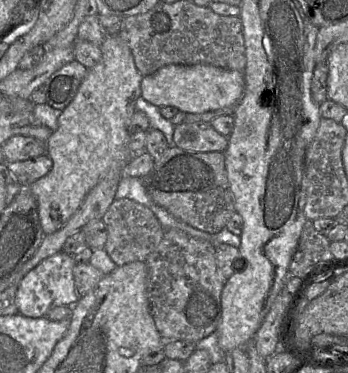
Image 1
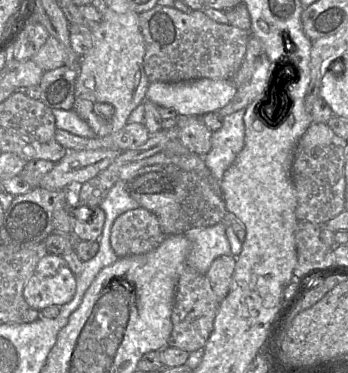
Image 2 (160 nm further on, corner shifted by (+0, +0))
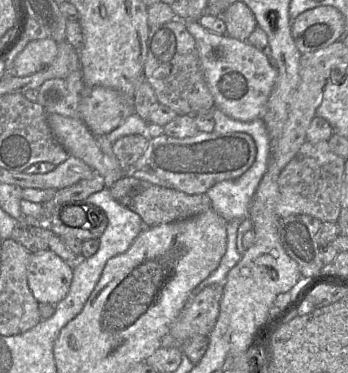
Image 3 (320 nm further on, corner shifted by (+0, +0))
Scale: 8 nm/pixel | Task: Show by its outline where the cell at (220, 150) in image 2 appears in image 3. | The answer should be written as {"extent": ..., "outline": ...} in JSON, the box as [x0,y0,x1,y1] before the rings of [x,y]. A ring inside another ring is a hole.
{"extent":[206,109,270,222],"outline":[[[213,109],[212,115],[215,122],[213,130],[215,133],[245,133],[252,137],[256,145],[257,153],[255,161],[242,176],[234,180],[225,180],[219,182],[206,192],[211,201],[211,208],[226,222],[231,220],[243,220],[248,217],[249,206],[268,167],[270,158],[269,133],[265,123],[261,119],[256,119],[250,122],[242,122],[228,117],[218,109]]]}

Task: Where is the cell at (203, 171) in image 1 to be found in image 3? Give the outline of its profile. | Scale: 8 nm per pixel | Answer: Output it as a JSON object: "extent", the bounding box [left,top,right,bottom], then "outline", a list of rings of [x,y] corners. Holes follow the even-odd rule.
{"extent":[109,176,212,227],"outline":[[[124,176],[119,179],[109,188],[109,191],[117,202],[138,214],[145,227],[188,219],[212,209],[211,201],[206,193],[188,195],[173,188],[161,187],[133,176]]]}

